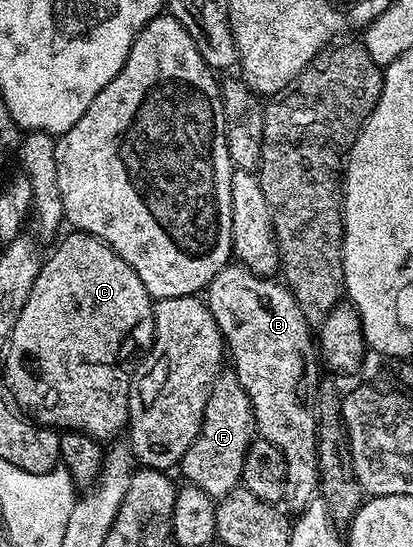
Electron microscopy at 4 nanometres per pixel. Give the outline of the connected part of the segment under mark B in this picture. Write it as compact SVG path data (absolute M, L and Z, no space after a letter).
M228 262L226 266L219 271L210 284L205 289L205 303L207 309L213 314L213 318L219 327L219 333L223 335L225 341L226 351L235 359L233 371L235 377L241 382L241 386L245 390L245 394L251 399L251 409L255 415L255 427L258 435L264 440L273 442L281 450L281 454L285 454L285 462L287 463L287 477L285 478L285 494L283 495L282 503L286 505L292 513L298 514L302 512L303 508L310 504L312 500L316 499L319 491L319 471L317 470L317 434L315 433L315 421L317 419L317 412L313 405L317 400L317 393L321 387L319 381L319 370L321 371L320 361L317 359L317 344L313 339L312 325L307 323L305 314L301 314L301 306L297 306L297 302L293 298L293 294L288 290L286 284L280 282L275 278L268 278L266 276L258 276L253 270L249 270L241 263Z

